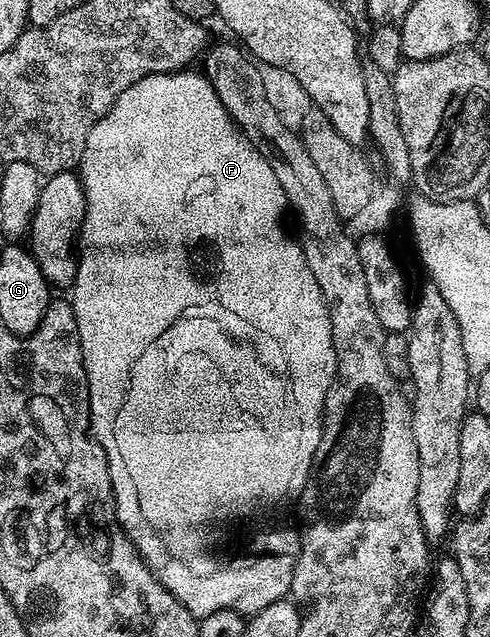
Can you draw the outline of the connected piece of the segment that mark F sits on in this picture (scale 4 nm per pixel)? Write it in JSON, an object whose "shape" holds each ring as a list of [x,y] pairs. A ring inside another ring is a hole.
{"shape":[[[183,68],[175,70],[172,74],[149,74],[140,80],[136,80],[136,84],[132,84],[132,88],[124,88],[124,92],[120,92],[116,104],[112,104],[112,108],[92,128],[92,132],[88,132],[88,140],[84,144],[82,160],[76,167],[82,180],[82,191],[86,197],[86,215],[82,221],[80,231],[80,253],[77,255],[78,271],[72,287],[72,293],[74,293],[72,301],[76,312],[76,328],[80,328],[80,348],[84,356],[84,368],[88,376],[88,388],[90,390],[90,428],[94,441],[100,443],[106,453],[110,479],[114,489],[114,505],[118,511],[119,526],[126,531],[130,541],[138,547],[140,556],[145,560],[147,568],[156,575],[161,583],[166,584],[168,590],[195,617],[203,618],[211,615],[212,612],[229,609],[238,610],[244,616],[253,616],[260,613],[264,608],[268,608],[268,604],[283,601],[289,595],[286,593],[292,590],[294,586],[294,566],[298,562],[300,549],[299,535],[295,531],[293,534],[290,530],[281,530],[278,526],[272,527],[271,530],[265,530],[262,526],[246,526],[238,534],[238,546],[240,549],[246,550],[254,542],[254,550],[258,554],[245,554],[242,550],[226,550],[225,544],[222,543],[222,533],[225,532],[226,525],[229,522],[238,522],[241,518],[251,518],[254,522],[260,521],[261,518],[274,518],[278,514],[277,506],[284,505],[289,498],[290,501],[297,499],[308,477],[308,467],[314,462],[316,448],[320,448],[326,397],[330,391],[330,385],[338,377],[338,361],[336,360],[336,348],[332,340],[330,317],[328,316],[326,301],[322,295],[322,289],[320,284],[316,284],[316,276],[312,276],[312,272],[308,268],[299,239],[297,237],[290,238],[289,232],[286,231],[286,214],[288,218],[286,193],[284,188],[280,188],[280,180],[276,180],[276,172],[272,168],[272,164],[244,137],[236,123],[230,119],[230,113],[226,111],[224,104],[220,104],[220,96],[216,96],[210,79],[206,77],[205,73],[193,74],[192,71],[193,69]],[[157,546],[171,554],[170,570],[158,559],[158,554],[154,551]]]}

